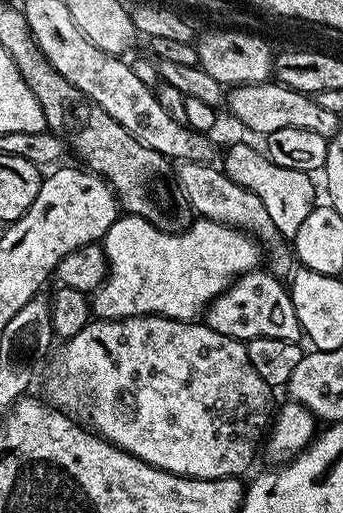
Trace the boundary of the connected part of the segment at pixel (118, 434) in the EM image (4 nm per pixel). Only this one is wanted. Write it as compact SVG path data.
M127 316L121 320L93 319L74 338L63 341L59 345L60 353L51 357L52 365L48 368L48 377L44 380L44 392L42 396L53 408L64 412L81 425L87 426L97 436L121 448L123 452L137 456L142 462L146 462L155 468L161 468L163 472L173 472L179 476L189 476L199 480L213 480L214 478L226 478L234 476L243 477L244 471L252 464L256 456L256 447L261 447L266 433L270 428L270 421L274 416L272 406L273 389L258 375L250 363L247 343L243 340L235 340L226 334L218 334L218 330L209 328L207 323L193 322L191 320L175 320L165 316Z

